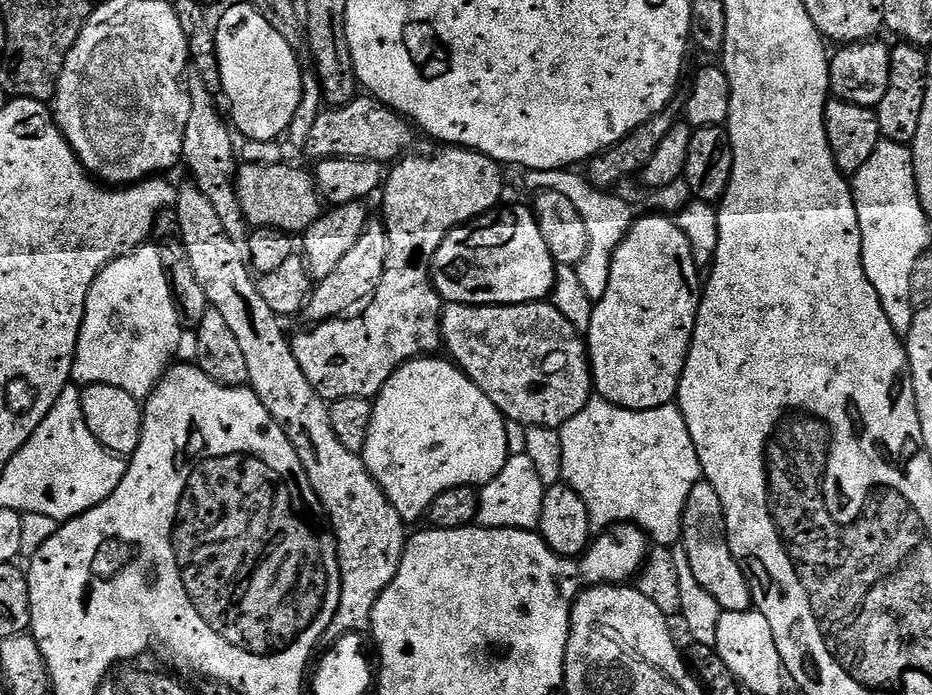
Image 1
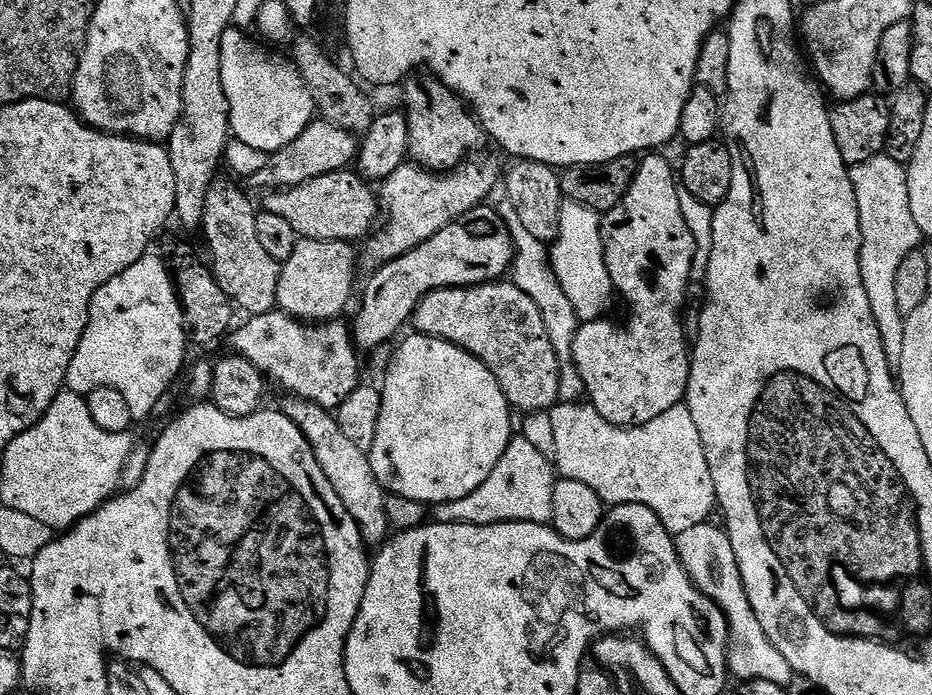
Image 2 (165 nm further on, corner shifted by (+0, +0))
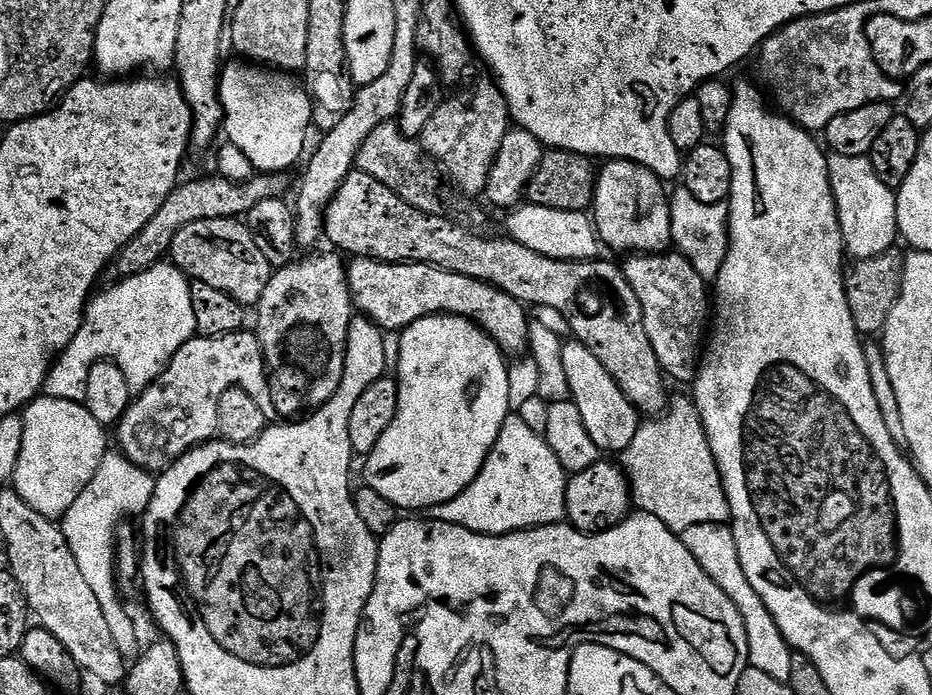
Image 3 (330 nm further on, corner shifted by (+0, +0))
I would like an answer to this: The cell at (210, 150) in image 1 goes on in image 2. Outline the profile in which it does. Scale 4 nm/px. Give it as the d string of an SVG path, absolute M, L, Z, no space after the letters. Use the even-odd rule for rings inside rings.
M219 184L209 191L202 225L202 237L208 243L207 259L212 276L239 311L241 308L248 316L266 314L276 308L281 261L270 258L270 254L266 254L266 249L258 242L258 234L254 230L257 209L252 208L248 201L249 193L242 192L232 184Z

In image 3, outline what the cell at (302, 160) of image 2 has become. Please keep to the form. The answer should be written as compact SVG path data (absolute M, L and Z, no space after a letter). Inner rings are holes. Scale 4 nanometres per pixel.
M219 174L211 175L204 176L201 180L185 179L177 183L166 202L158 206L158 214L154 214L154 218L150 218L150 222L146 222L146 226L142 226L142 230L138 230L138 234L134 234L130 242L126 242L124 249L116 253L114 272L116 268L117 277L142 274L147 268L161 263L162 258L171 253L174 234L194 222L244 218L250 210L254 210L254 206L258 206L258 202L278 200L285 195L285 177L280 174L256 174L251 180L243 180L241 184Z

